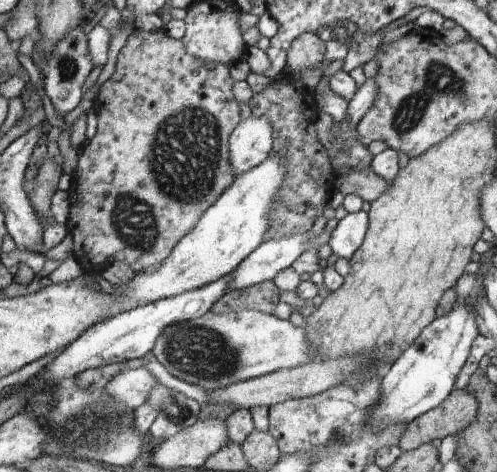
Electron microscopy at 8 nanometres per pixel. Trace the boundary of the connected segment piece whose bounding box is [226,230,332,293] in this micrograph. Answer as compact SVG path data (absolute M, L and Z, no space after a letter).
M322 230L313 239L309 238L307 233L295 233L294 235L285 235L277 239L271 239L263 242L259 248L256 248L231 274L233 282L226 290L240 291L251 288L252 286L266 283L275 278L281 270L293 266L293 263L306 251L312 248L318 248L322 244L329 244L332 232Z

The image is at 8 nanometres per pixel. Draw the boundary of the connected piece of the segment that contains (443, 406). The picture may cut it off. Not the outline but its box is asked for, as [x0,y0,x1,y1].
[397,390,479,452]

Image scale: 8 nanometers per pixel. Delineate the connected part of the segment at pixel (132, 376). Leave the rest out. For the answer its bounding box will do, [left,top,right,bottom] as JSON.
[104,366,157,409]

